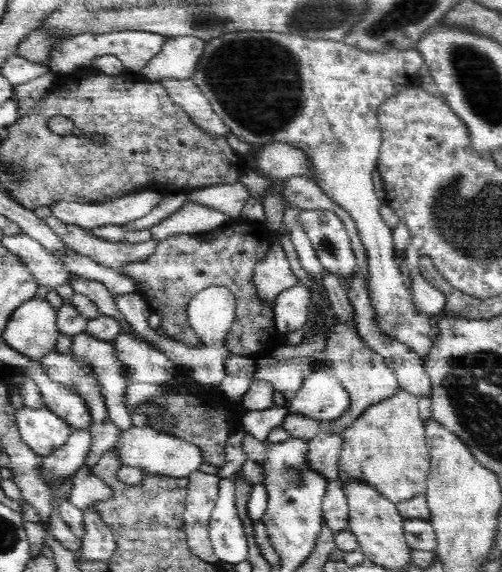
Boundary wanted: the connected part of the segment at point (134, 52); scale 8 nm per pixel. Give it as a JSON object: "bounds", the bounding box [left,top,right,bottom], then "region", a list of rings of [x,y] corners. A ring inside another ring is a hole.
{"bounds":[48,31,167,75],"region":[[[112,31],[112,33],[89,34],[83,33],[71,38],[60,38],[57,44],[49,51],[48,66],[56,75],[68,74],[74,69],[85,69],[90,62],[100,55],[116,55],[123,63],[125,70],[131,73],[141,72],[141,68],[150,63],[154,55],[160,53],[167,36],[150,31]]]}

